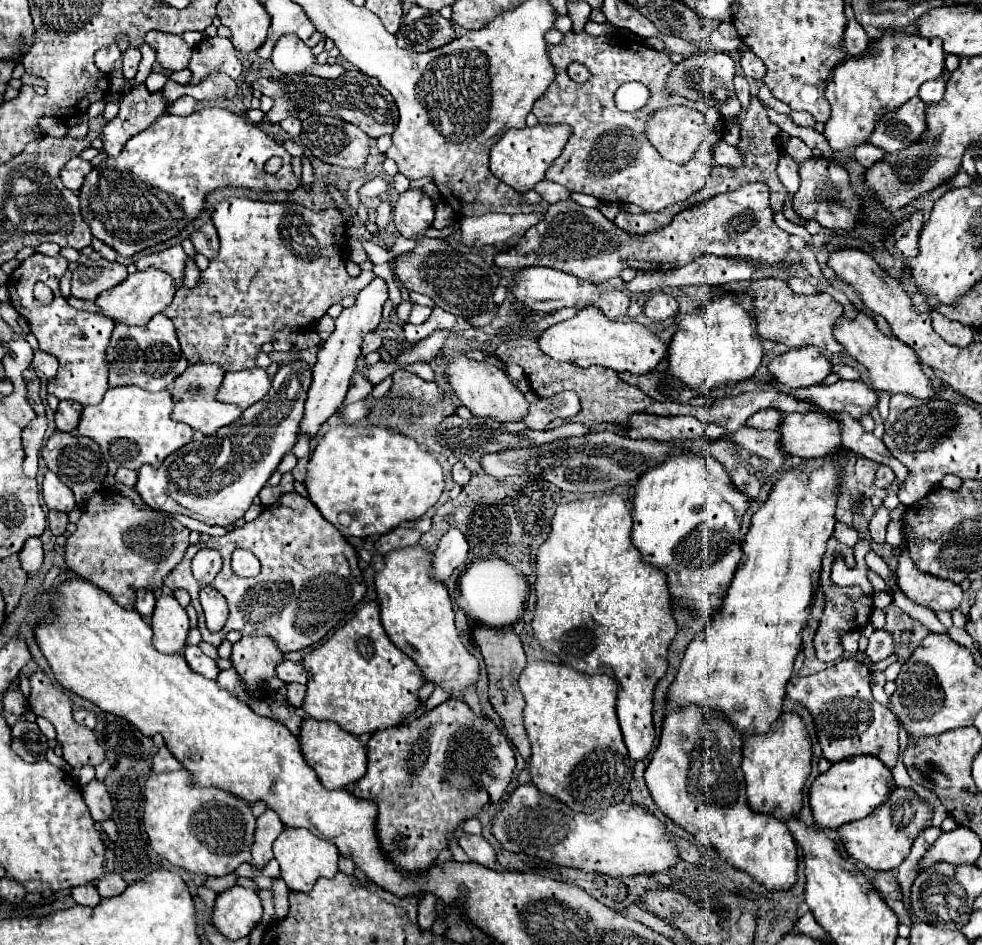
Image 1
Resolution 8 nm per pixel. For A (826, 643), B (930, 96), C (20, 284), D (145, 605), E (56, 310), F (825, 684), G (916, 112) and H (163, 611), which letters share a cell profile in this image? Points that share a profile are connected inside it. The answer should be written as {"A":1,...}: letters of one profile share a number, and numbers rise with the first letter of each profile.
{"A":1,"B":2,"C":3,"D":4,"E":3,"F":5,"G":6,"H":7}

